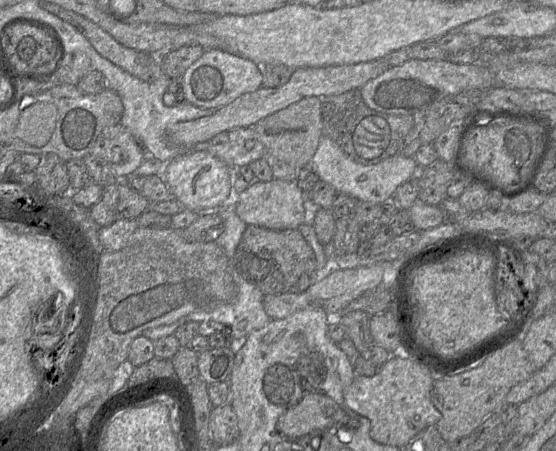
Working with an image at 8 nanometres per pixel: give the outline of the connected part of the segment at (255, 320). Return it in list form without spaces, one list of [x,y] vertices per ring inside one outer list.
[[[239,278],[238,292],[233,301],[228,304],[222,305],[209,312],[195,312],[185,317],[182,317],[178,321],[170,325],[162,325],[153,329],[149,329],[143,332],[142,336],[150,339],[151,341],[157,341],[163,337],[174,335],[176,330],[186,322],[204,322],[213,320],[215,322],[223,324],[226,328],[230,329],[231,335],[231,347],[238,346],[252,331],[263,328],[271,319],[267,315],[263,307],[263,294],[255,286],[251,285],[244,279]]]

